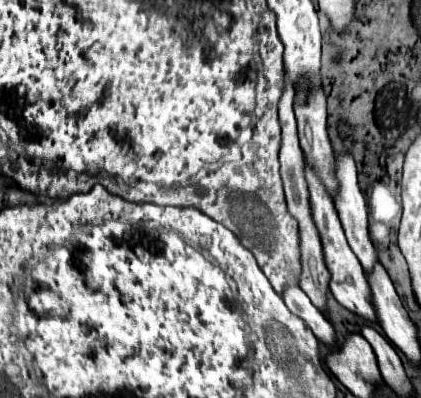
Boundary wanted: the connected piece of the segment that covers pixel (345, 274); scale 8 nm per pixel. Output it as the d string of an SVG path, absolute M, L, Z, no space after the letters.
M305 168L305 178L309 182L309 192L311 192L311 206L313 206L313 218L315 218L315 224L319 228L319 234L321 234L321 242L323 242L323 252L325 252L325 262L327 262L327 268L331 272L331 294L335 296L335 300L347 308L349 312L353 312L355 316L367 320L367 322L373 322L373 324L379 324L377 322L377 312L373 308L373 300L371 300L371 290L369 290L369 284L367 284L367 278L365 278L365 272L361 268L361 262L357 260L357 256L353 254L353 250L349 250L349 244L345 240L345 232L341 230L341 222L337 218L337 210L335 210L335 204L331 202L331 196L327 194L325 186L319 182L317 174L313 168Z

